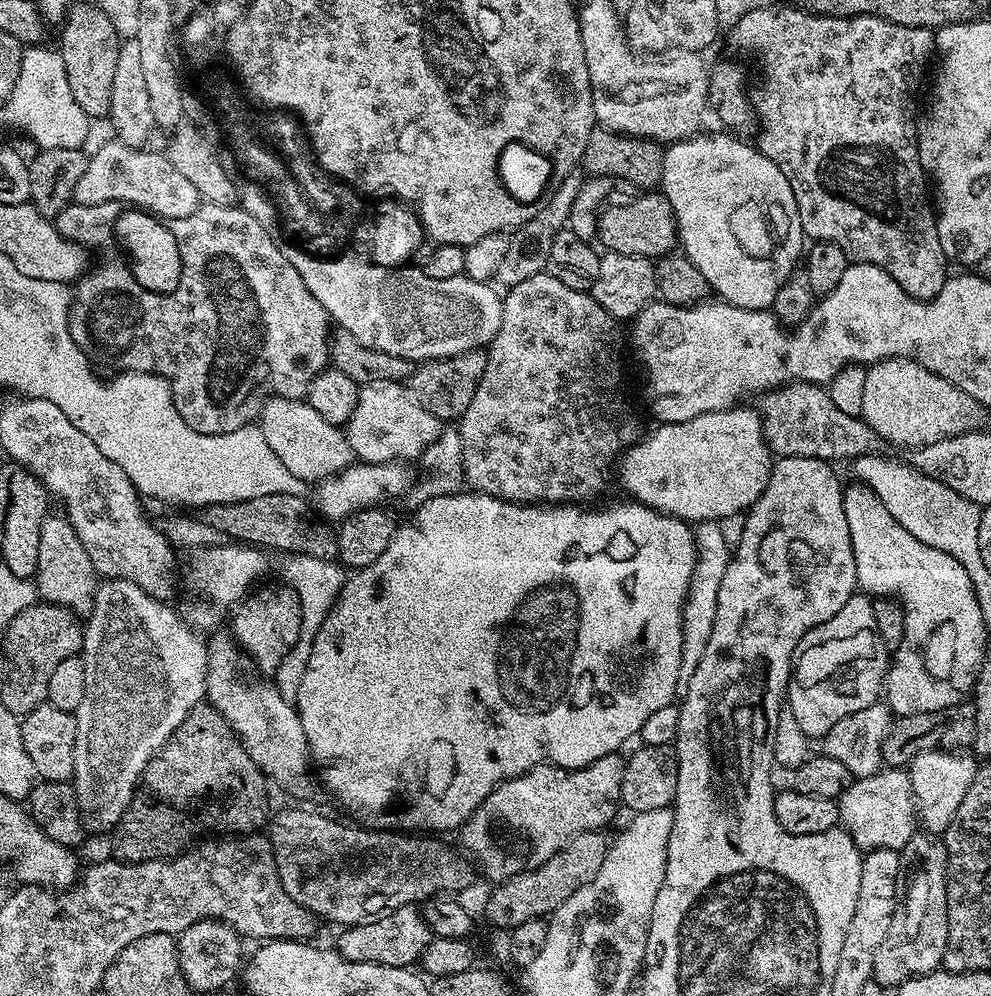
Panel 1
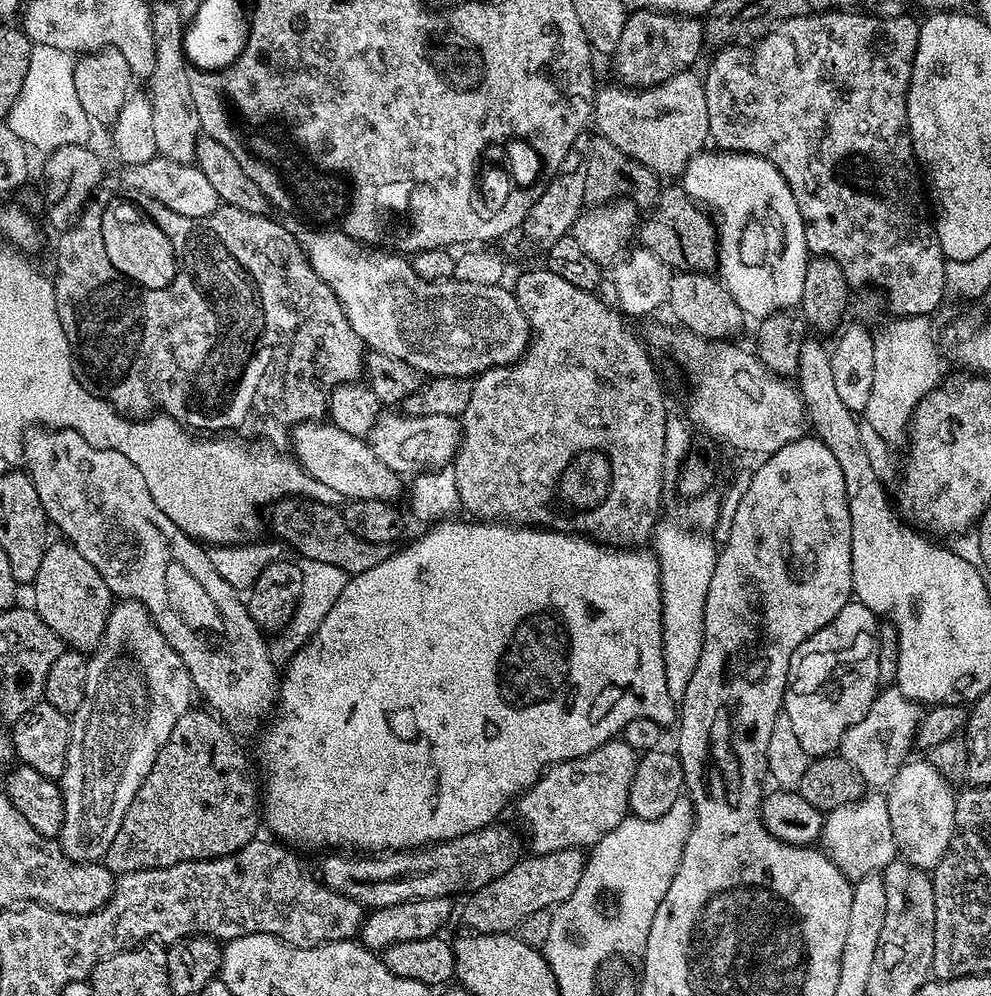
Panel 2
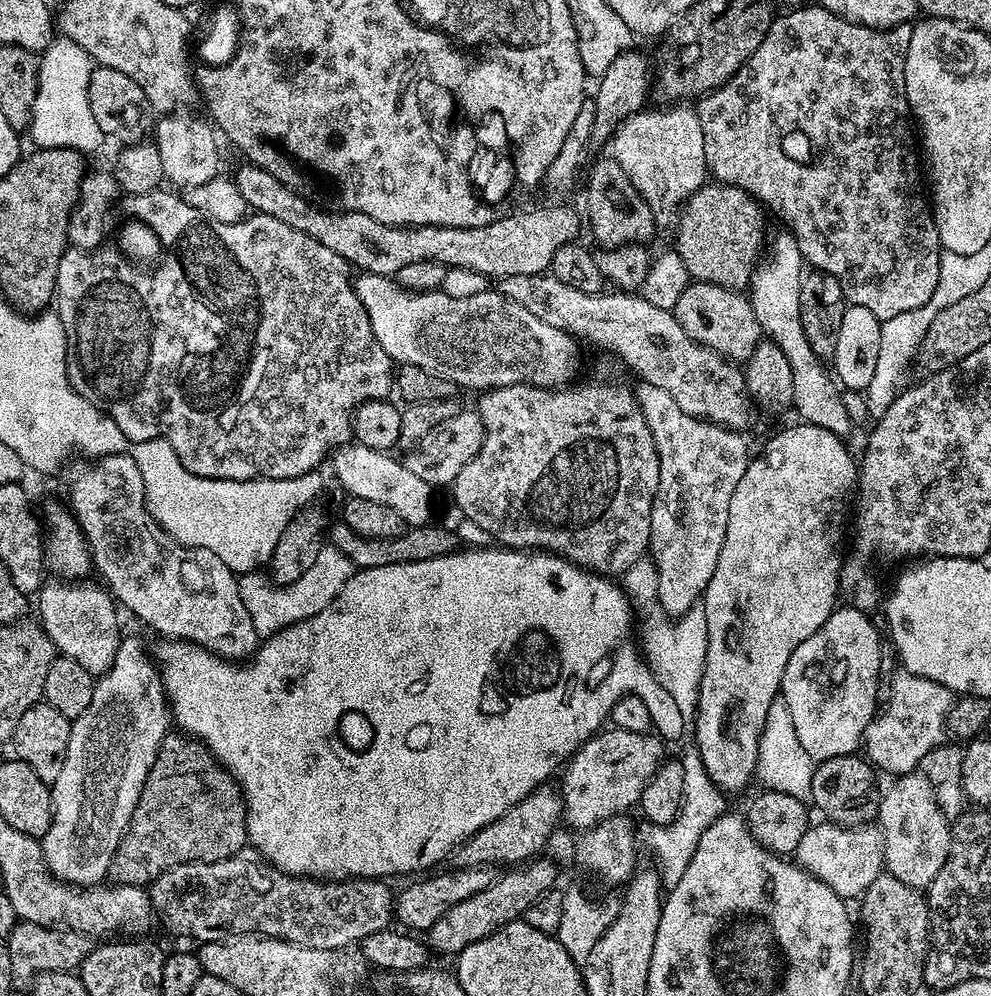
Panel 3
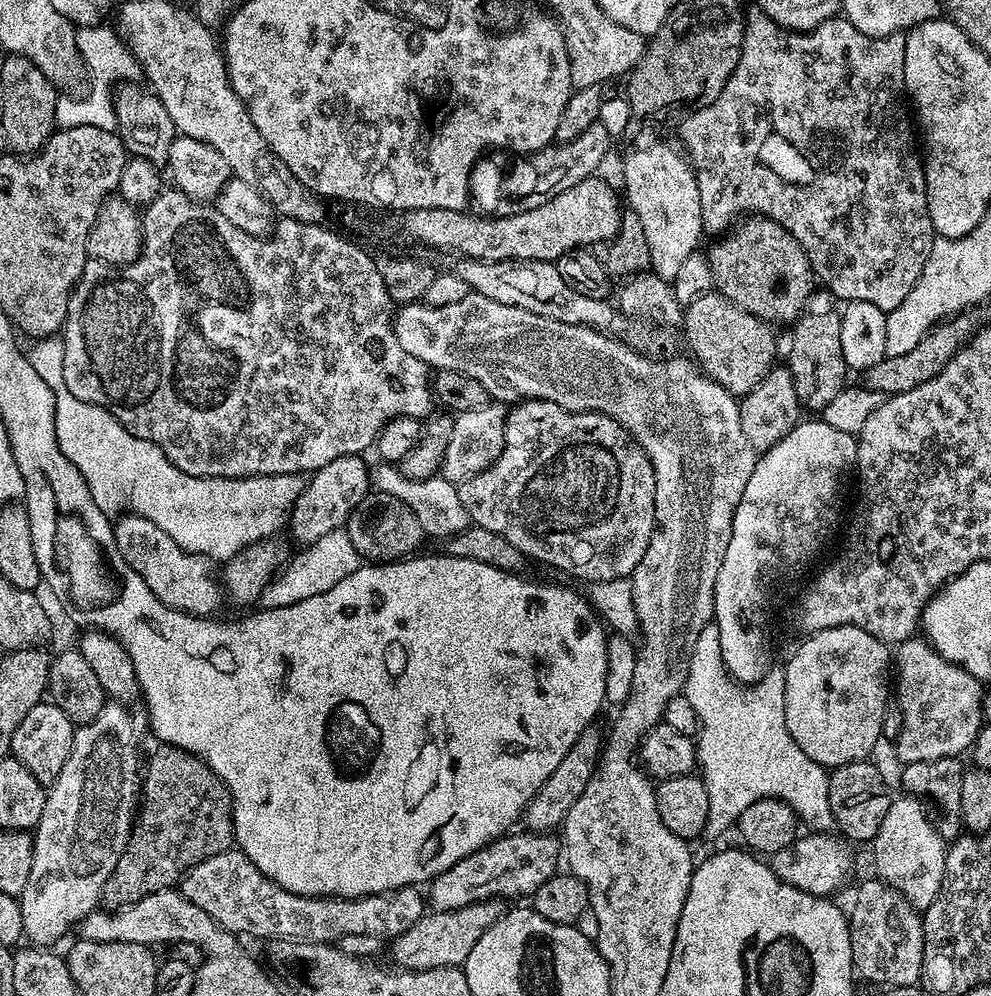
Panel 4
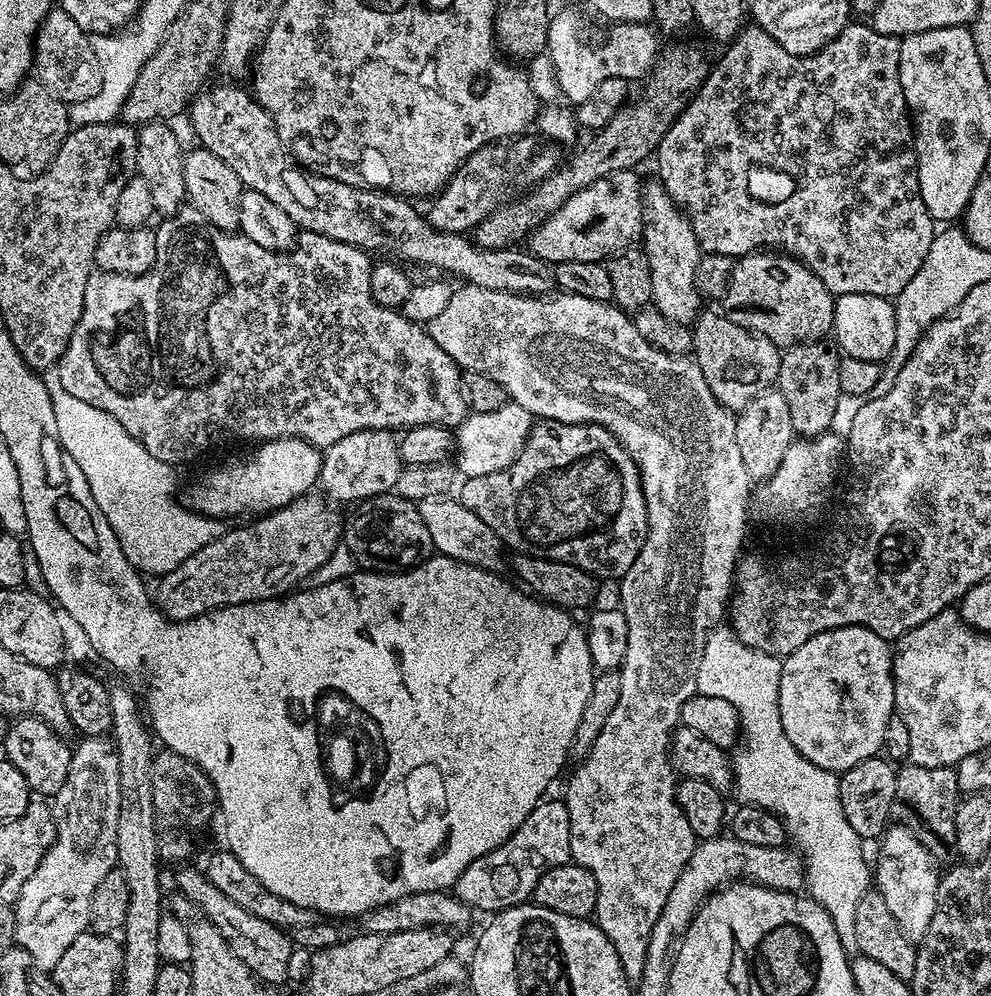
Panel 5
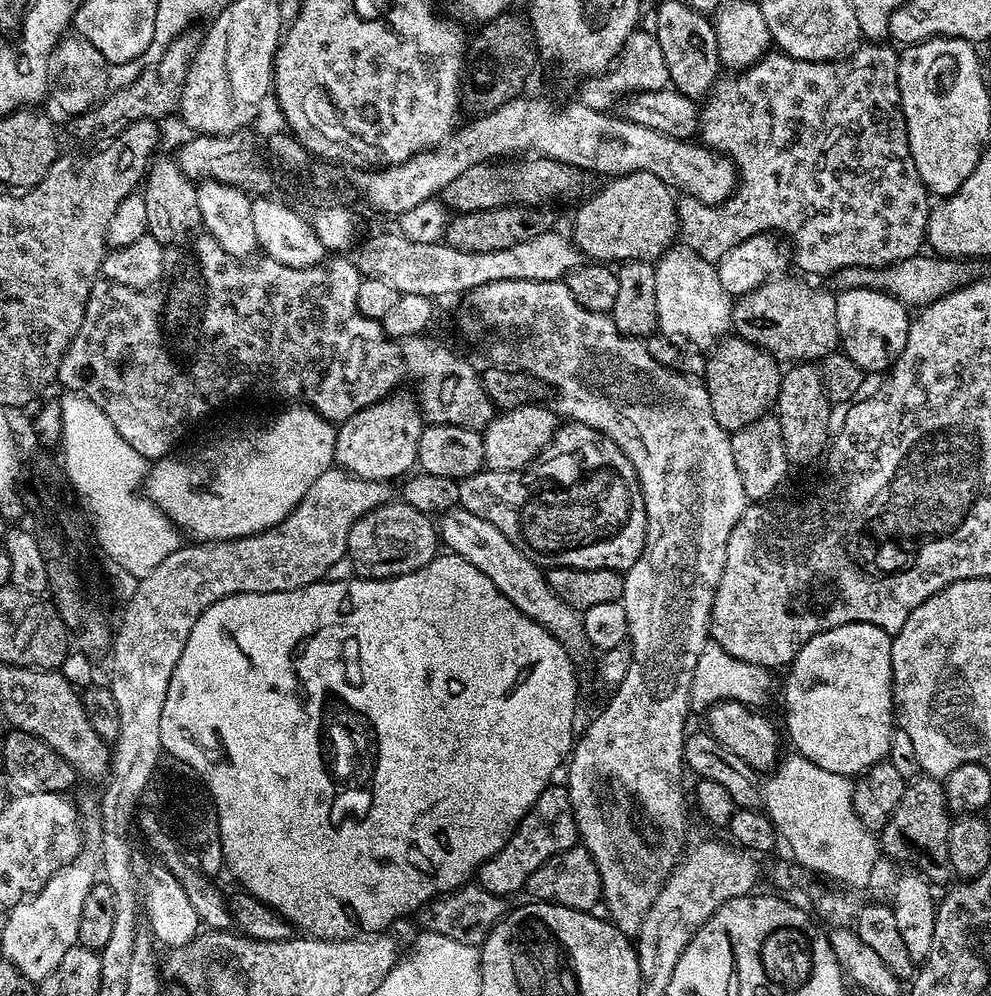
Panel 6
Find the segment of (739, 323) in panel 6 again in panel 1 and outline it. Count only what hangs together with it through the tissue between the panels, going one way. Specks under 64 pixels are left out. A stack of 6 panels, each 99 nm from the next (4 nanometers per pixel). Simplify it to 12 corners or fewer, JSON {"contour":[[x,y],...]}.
{"contour":[[663,191],[605,207],[601,249],[649,258],[678,244]]}

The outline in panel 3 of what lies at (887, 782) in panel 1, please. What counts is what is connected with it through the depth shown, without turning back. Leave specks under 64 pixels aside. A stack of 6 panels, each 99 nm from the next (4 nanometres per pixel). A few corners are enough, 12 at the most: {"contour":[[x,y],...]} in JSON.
{"contour":[[813,823],[795,863],[845,900],[884,870],[884,837],[867,824]]}

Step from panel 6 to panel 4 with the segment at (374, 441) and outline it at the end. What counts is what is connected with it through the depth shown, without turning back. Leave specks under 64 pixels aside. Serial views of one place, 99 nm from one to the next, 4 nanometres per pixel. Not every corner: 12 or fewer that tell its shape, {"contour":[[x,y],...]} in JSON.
{"contour":[[363,455],[311,473],[287,531],[300,546],[347,525],[370,491]]}

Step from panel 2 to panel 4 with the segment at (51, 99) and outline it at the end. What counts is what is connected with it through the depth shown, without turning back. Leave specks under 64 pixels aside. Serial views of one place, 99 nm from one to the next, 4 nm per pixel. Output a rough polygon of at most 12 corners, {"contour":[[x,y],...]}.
{"contour":[[80,26],[90,77],[85,100],[57,99],[60,128],[115,129],[114,85],[137,79],[131,48],[113,29]]}

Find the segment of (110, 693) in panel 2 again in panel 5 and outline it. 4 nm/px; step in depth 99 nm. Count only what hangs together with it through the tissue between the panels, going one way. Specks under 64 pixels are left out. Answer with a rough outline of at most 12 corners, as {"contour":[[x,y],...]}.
{"contour":[[111,739],[72,748],[56,841],[16,899],[16,944],[58,966],[117,867]]}

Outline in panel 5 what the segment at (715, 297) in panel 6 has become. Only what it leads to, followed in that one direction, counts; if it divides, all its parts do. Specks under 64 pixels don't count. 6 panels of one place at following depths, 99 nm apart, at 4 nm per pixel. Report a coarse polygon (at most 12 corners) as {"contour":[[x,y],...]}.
{"contour":[[645,183],[642,250],[653,307],[689,325],[702,257],[663,184]]}

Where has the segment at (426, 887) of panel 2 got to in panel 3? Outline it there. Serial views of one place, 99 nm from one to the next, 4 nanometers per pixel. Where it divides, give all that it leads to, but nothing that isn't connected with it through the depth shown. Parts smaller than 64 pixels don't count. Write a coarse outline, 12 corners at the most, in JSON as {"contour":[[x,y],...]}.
{"contour":[[534,789],[458,849],[459,867],[520,866],[562,824],[564,800]]}

